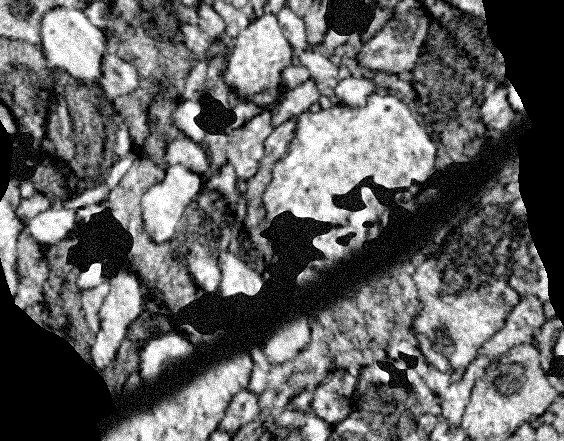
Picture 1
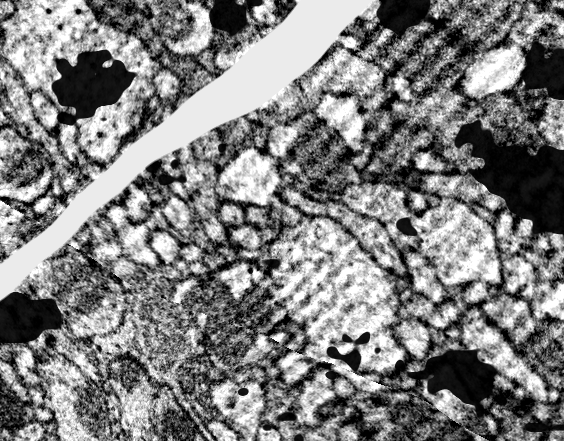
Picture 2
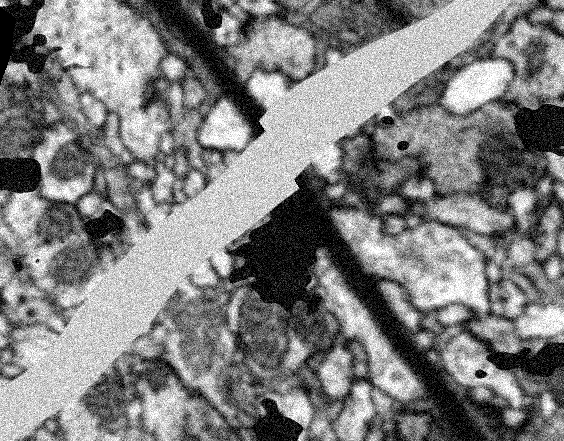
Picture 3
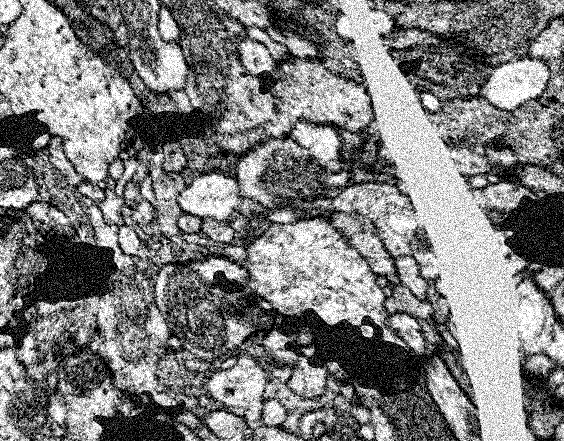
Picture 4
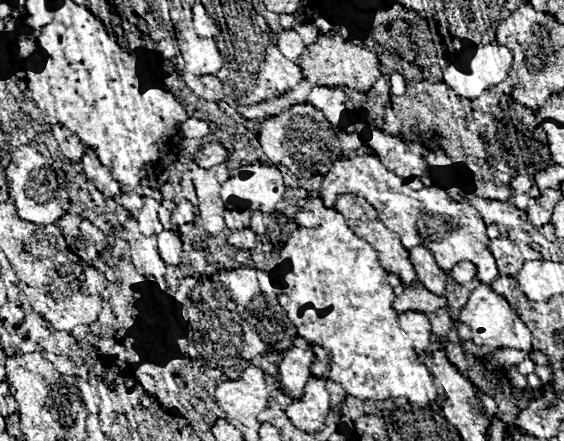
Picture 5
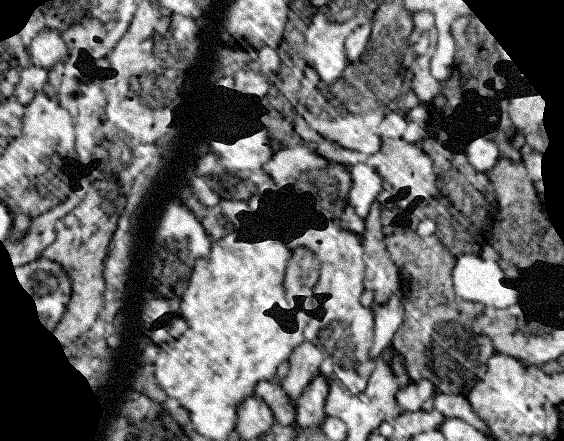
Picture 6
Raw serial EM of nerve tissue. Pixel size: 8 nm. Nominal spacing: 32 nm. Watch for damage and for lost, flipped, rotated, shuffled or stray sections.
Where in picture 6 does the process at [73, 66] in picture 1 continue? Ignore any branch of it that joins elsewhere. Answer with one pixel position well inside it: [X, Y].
[479, 280]

